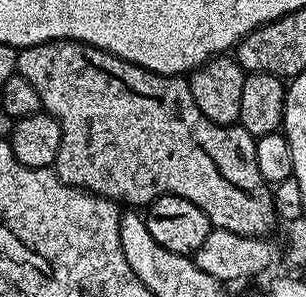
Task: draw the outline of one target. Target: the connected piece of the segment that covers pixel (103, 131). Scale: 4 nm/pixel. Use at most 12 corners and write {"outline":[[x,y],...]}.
{"outline":[[80,40],[18,49],[64,184],[277,217],[256,137]]}

